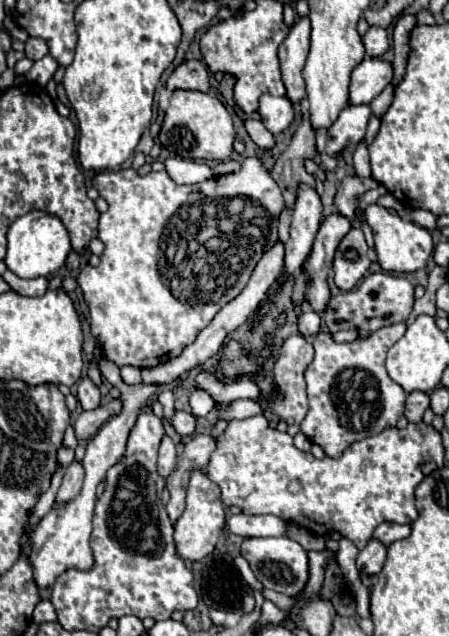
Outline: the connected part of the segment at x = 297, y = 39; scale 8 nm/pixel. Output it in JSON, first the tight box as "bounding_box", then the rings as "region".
{"bounding_box":[278,17,310,103],"region":[[[304,17],[290,27],[290,35],[278,49],[286,97],[292,103],[300,103],[306,97],[306,83],[302,77],[302,69],[308,51],[310,51],[310,21]]]}

